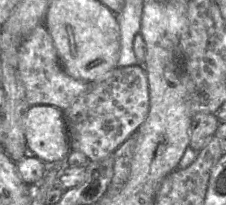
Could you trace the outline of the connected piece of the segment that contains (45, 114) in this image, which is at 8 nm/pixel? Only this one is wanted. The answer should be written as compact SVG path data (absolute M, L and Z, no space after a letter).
M51 105L31 106L23 118L27 152L44 163L52 163L66 159L68 167L86 167L89 163L85 154L71 150L64 112Z

